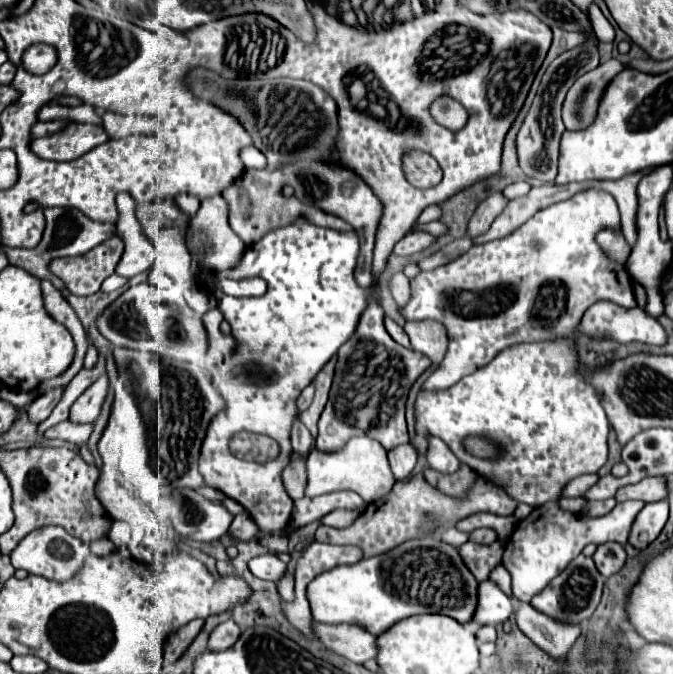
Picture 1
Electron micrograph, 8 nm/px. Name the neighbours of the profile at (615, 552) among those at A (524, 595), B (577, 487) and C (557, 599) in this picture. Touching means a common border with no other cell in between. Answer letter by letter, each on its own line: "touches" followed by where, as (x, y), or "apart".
A: touches (611, 541)
B: apart
C: touches (597, 569)

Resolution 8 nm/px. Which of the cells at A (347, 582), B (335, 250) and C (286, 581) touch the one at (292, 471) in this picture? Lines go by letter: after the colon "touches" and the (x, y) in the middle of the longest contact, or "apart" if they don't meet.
A: apart
B: touches (283, 485)
C: apart

